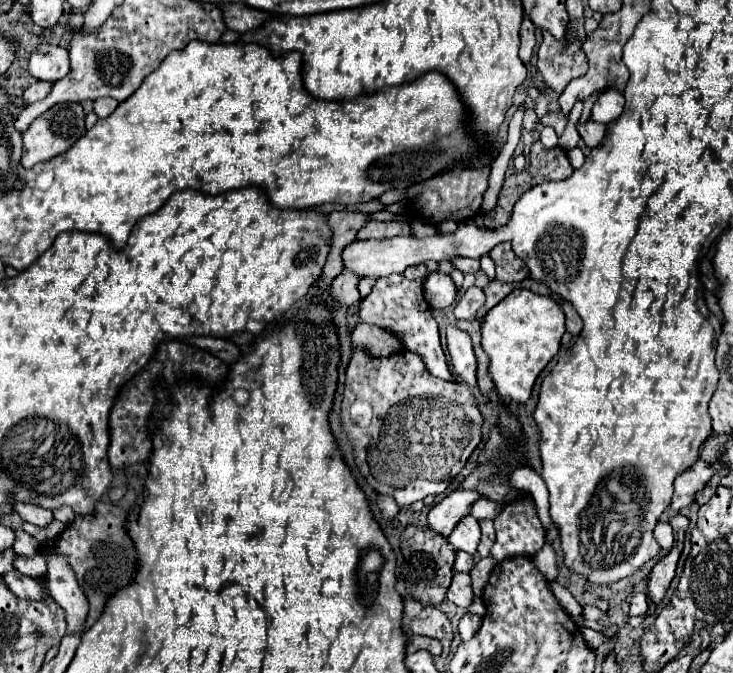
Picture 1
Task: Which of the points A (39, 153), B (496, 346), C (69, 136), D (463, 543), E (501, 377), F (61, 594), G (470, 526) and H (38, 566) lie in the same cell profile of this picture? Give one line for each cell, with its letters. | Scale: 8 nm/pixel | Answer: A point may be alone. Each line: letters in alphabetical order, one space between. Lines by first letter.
A C
B E
D G
F
H

